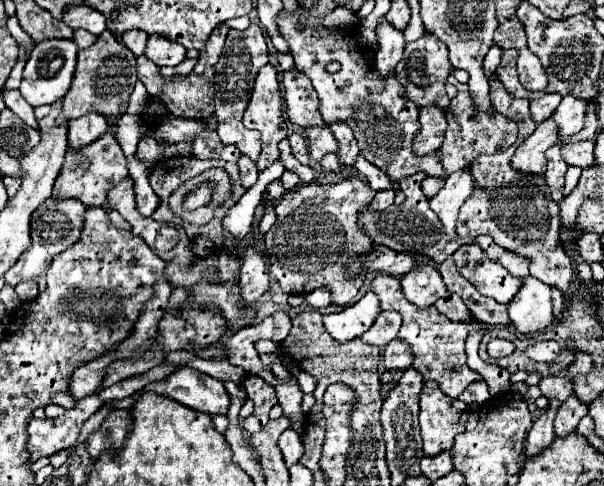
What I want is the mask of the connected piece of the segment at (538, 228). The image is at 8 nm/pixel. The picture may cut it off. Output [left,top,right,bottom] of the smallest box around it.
[457,80,573,292]

